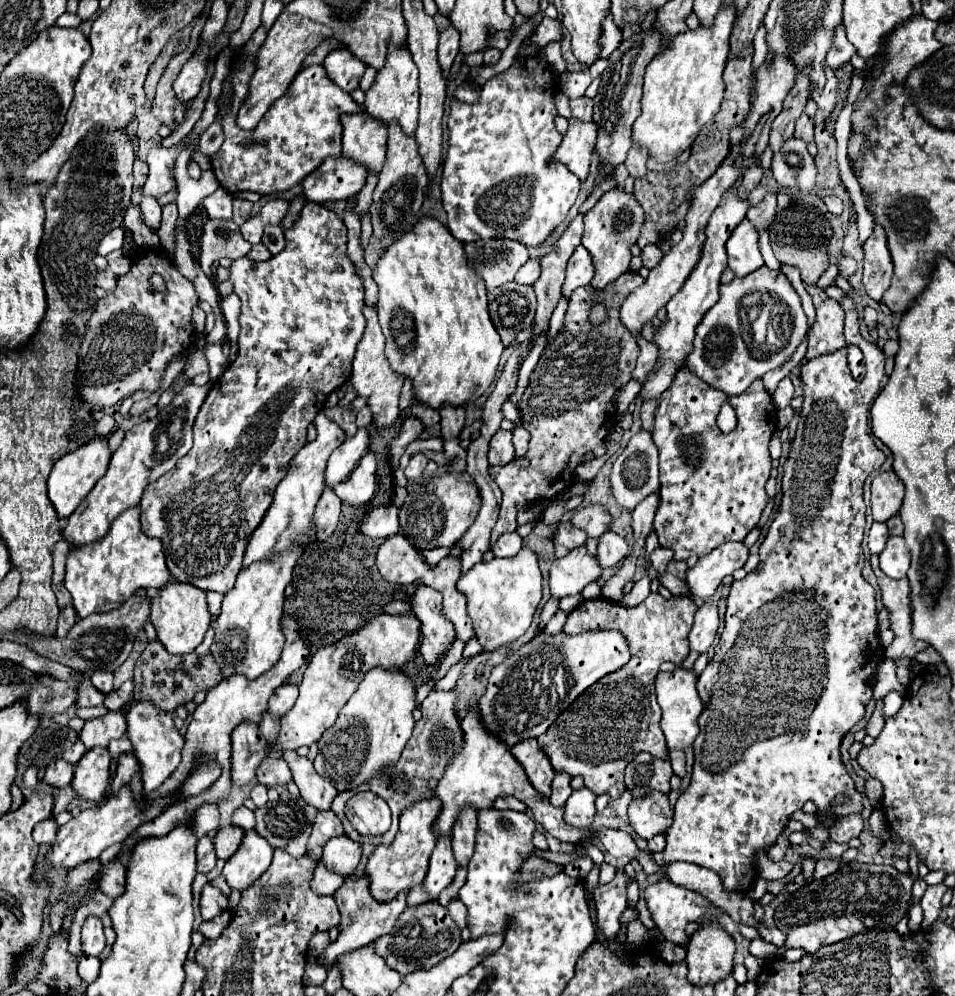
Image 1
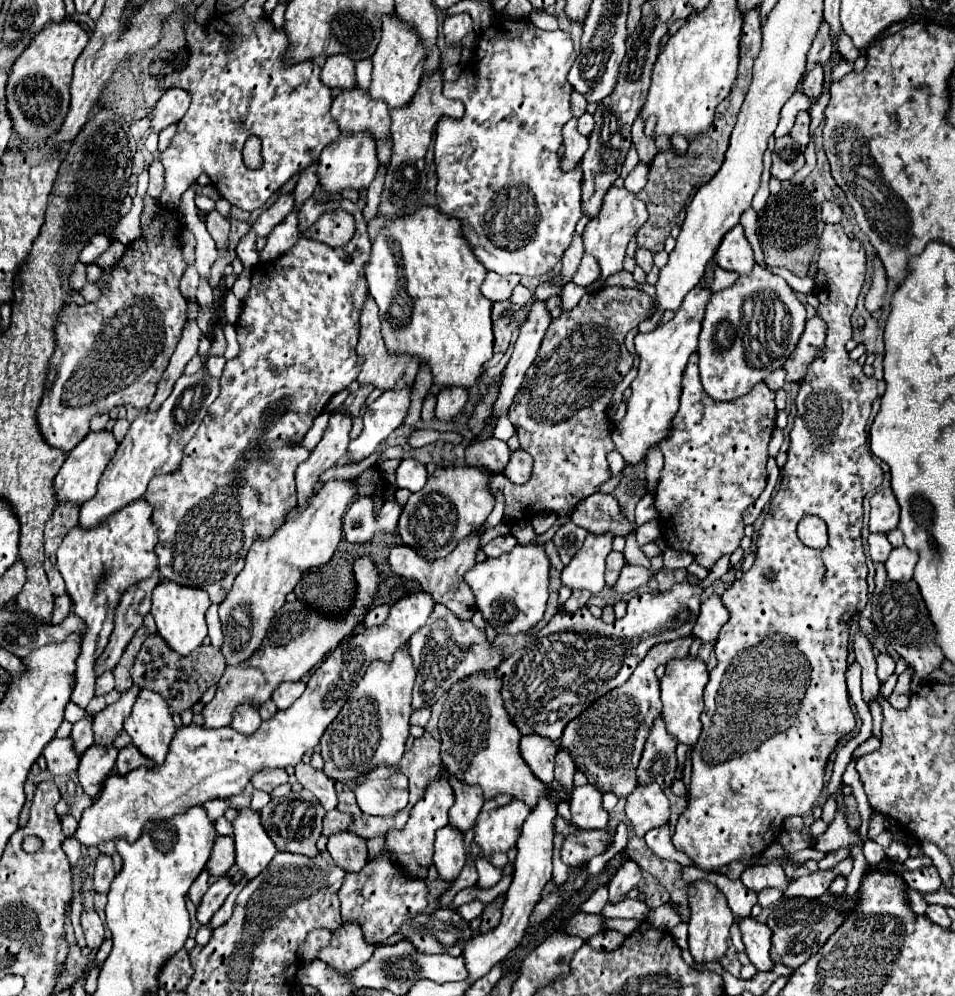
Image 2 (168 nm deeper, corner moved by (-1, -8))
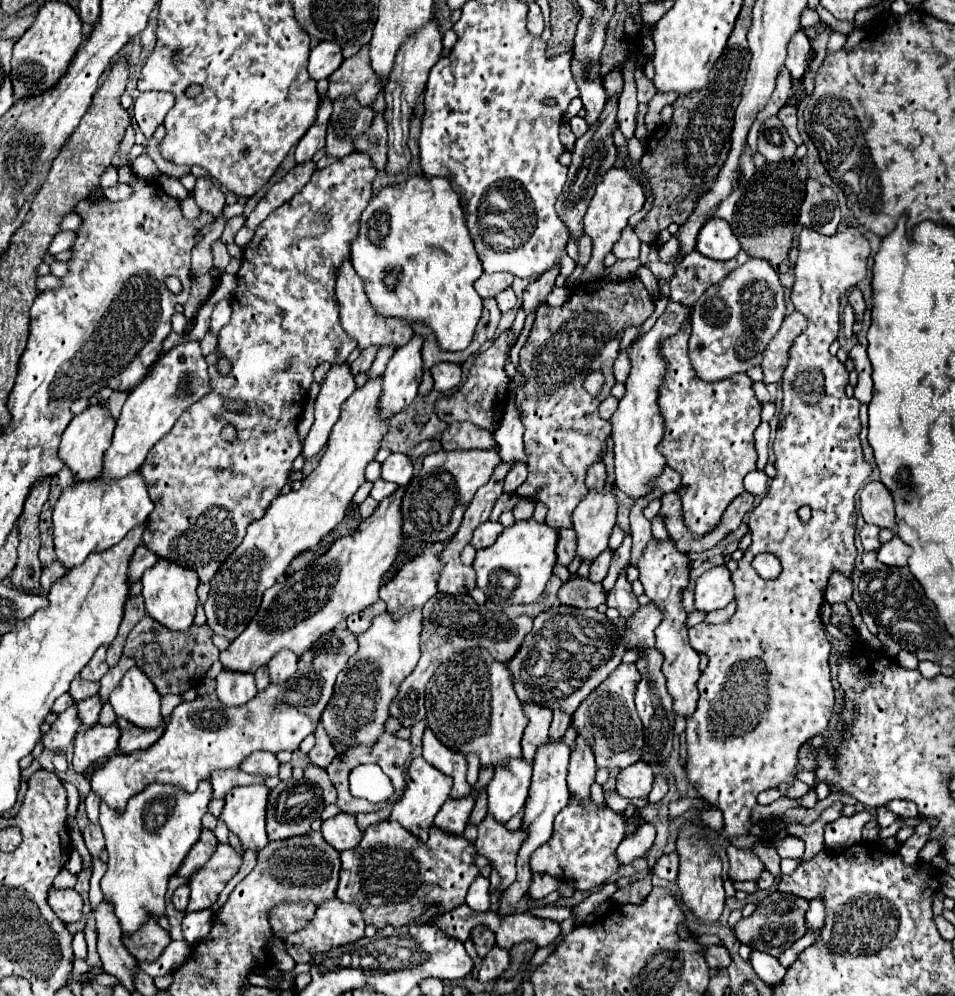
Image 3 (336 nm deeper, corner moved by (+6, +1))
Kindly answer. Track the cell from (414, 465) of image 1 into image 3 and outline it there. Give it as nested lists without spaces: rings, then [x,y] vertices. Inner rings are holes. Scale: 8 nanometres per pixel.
[[[390,454],[382,464],[382,480],[406,486],[414,476],[414,466],[406,454]]]

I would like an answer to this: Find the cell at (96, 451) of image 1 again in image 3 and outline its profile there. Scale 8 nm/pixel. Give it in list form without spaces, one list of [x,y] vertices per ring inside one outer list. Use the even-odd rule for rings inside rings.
[[[100,404],[88,406],[84,412],[76,414],[70,420],[68,428],[62,434],[60,458],[72,470],[76,480],[92,480],[102,472],[102,458],[104,458],[104,452],[108,450],[108,446],[112,442],[114,426],[116,426],[116,420],[110,416],[108,408],[100,406]]]

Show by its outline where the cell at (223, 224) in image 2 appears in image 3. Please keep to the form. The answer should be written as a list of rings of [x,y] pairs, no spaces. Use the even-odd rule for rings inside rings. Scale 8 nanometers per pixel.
[[[198,178],[192,196],[196,200],[196,204],[204,210],[210,212],[212,216],[220,214],[224,208],[224,192],[220,188],[214,188],[210,178]]]

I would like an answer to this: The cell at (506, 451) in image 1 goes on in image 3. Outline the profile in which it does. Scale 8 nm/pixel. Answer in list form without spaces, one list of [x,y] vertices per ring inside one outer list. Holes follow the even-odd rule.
[[[450,422],[440,436],[444,450],[472,450],[472,448],[492,448],[496,446],[492,432],[476,428],[470,422]]]

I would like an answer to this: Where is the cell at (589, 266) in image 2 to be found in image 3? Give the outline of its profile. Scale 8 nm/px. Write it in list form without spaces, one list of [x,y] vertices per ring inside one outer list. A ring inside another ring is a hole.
[[[582,234],[580,240],[578,240],[578,264],[586,266],[588,260],[590,260],[590,256],[592,256],[592,238],[586,236],[586,234]]]

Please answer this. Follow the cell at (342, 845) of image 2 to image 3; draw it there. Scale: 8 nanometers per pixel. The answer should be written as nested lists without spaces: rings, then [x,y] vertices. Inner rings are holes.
[[[340,812],[334,818],[328,818],[322,824],[322,836],[338,852],[352,850],[362,840],[362,832],[358,830],[356,816],[346,812]]]

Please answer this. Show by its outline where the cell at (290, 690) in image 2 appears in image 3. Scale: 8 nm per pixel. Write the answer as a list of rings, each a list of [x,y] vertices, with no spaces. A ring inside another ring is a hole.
[[[280,650],[270,662],[270,682],[286,682],[288,678],[292,678],[296,674],[296,660],[298,656],[292,650]]]

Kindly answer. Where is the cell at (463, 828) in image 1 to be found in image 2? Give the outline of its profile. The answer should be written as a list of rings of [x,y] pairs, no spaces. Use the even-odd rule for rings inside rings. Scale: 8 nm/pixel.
[[[451,777],[449,783],[455,791],[455,803],[449,811],[449,825],[465,835],[477,821],[477,815],[483,807],[483,793],[479,793],[475,787],[463,789],[463,785],[459,785],[459,781],[451,781]]]

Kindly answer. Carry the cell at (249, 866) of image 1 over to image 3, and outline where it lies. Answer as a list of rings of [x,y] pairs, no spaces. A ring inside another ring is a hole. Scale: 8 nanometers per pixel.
[[[264,784],[256,786],[236,786],[226,794],[226,804],[222,810],[222,820],[228,830],[234,832],[244,850],[262,850],[266,840],[266,806],[270,788]]]

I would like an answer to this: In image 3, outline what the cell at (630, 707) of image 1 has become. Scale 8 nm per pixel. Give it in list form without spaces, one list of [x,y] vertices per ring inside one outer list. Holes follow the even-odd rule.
[[[620,664],[612,676],[608,676],[608,680],[604,680],[604,684],[600,684],[600,688],[596,688],[596,692],[592,692],[592,696],[588,696],[588,700],[584,700],[572,714],[572,722],[578,728],[578,734],[584,736],[588,744],[592,744],[598,768],[624,770],[642,756],[644,726],[634,706],[638,680],[640,674],[634,664]]]

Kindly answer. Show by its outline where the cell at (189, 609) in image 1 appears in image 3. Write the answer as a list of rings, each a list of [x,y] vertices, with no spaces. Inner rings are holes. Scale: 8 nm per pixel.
[[[160,558],[148,572],[142,576],[142,596],[146,600],[146,612],[152,616],[156,622],[164,624],[166,628],[172,630],[184,630],[192,626],[194,614],[196,614],[196,586],[198,586],[198,576],[190,568],[182,568],[170,560]]]

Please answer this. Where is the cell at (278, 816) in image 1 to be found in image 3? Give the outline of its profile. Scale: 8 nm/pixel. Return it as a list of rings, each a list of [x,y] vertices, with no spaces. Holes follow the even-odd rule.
[[[306,778],[300,780],[284,780],[280,782],[272,792],[266,808],[266,832],[270,840],[284,840],[290,836],[300,836],[304,832],[310,832],[310,824],[320,818],[320,812],[324,810],[322,800],[322,788],[312,784]]]

